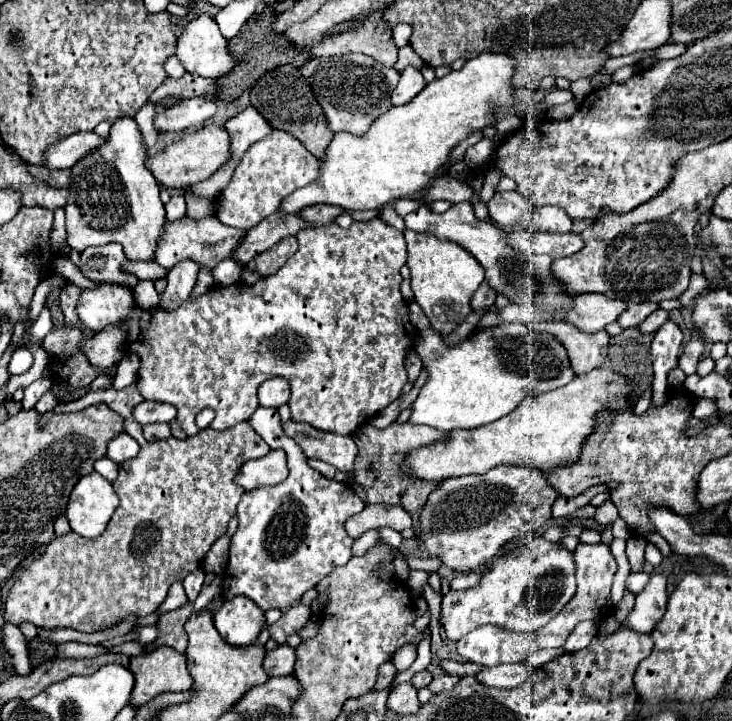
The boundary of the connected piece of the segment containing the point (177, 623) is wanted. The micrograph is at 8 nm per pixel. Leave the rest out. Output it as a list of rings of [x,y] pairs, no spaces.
[[[191,603],[185,605],[185,607],[181,607],[181,609],[163,613],[161,619],[159,619],[159,623],[157,623],[159,635],[157,635],[155,643],[151,643],[145,649],[145,653],[147,651],[155,651],[161,645],[167,645],[167,647],[173,647],[179,653],[185,653],[185,649],[187,649],[187,633],[183,629],[183,625],[185,625],[185,621],[187,621],[187,617],[191,613],[193,613],[191,611]]]

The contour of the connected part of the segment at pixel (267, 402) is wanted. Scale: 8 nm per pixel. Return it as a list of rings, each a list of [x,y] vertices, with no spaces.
[[[283,377],[267,379],[259,387],[259,405],[263,407],[281,407],[289,401],[289,381]]]

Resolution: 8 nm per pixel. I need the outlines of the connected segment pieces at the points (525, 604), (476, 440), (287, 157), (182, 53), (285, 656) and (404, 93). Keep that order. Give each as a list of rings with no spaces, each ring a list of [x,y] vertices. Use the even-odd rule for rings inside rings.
[[[533,537],[497,557],[475,587],[449,591],[441,603],[441,625],[449,641],[459,641],[479,625],[499,625],[513,631],[533,633],[555,617],[575,595],[573,555],[559,543]]]
[[[595,369],[585,375],[577,375],[571,383],[565,387],[559,387],[555,391],[547,391],[541,395],[529,395],[525,401],[511,411],[507,417],[497,419],[495,423],[489,423],[485,427],[467,429],[467,431],[451,431],[443,441],[435,441],[427,447],[413,449],[407,453],[407,459],[403,461],[401,471],[411,479],[425,479],[425,481],[443,481],[449,477],[463,477],[463,475],[481,475],[497,465],[521,465],[541,471],[551,471],[555,467],[563,467],[579,459],[581,445],[585,437],[589,437],[595,431],[595,417],[601,409],[613,409],[621,411],[627,405],[627,395],[631,393],[631,387],[627,385],[623,375],[617,375],[607,369]]]
[[[273,129],[265,139],[257,141],[241,159],[231,183],[217,197],[217,217],[221,223],[235,229],[251,229],[265,217],[277,211],[279,203],[299,187],[315,181],[319,159],[311,155],[305,145],[287,131]]]
[[[197,15],[183,29],[175,57],[187,69],[187,73],[197,73],[201,77],[221,77],[229,73],[235,65],[227,49],[227,39],[221,35],[217,23],[209,15]]]
[[[279,645],[277,649],[269,651],[263,661],[263,669],[269,677],[293,675],[293,665],[295,665],[295,649],[289,645]]]
[[[407,67],[399,75],[401,75],[399,83],[393,89],[393,93],[391,93],[393,105],[405,105],[405,103],[409,103],[427,85],[425,79],[423,79],[423,75],[415,67]]]

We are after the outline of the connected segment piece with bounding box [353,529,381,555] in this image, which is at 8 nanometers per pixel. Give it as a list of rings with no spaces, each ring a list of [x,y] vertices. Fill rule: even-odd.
[[[373,529],[373,531],[367,531],[363,533],[359,539],[355,539],[353,543],[353,555],[363,555],[367,553],[367,549],[371,549],[371,545],[375,545],[375,541],[379,541],[379,533]]]

